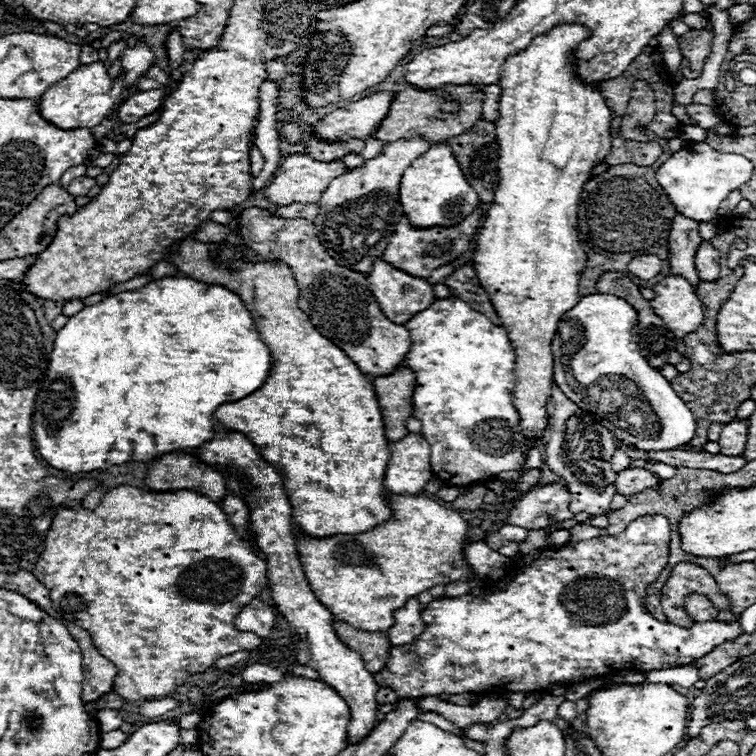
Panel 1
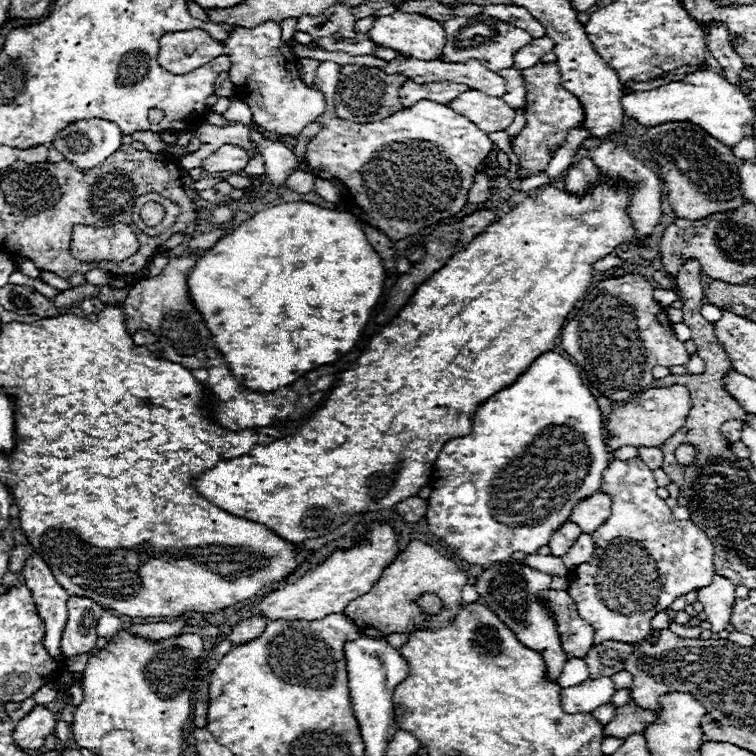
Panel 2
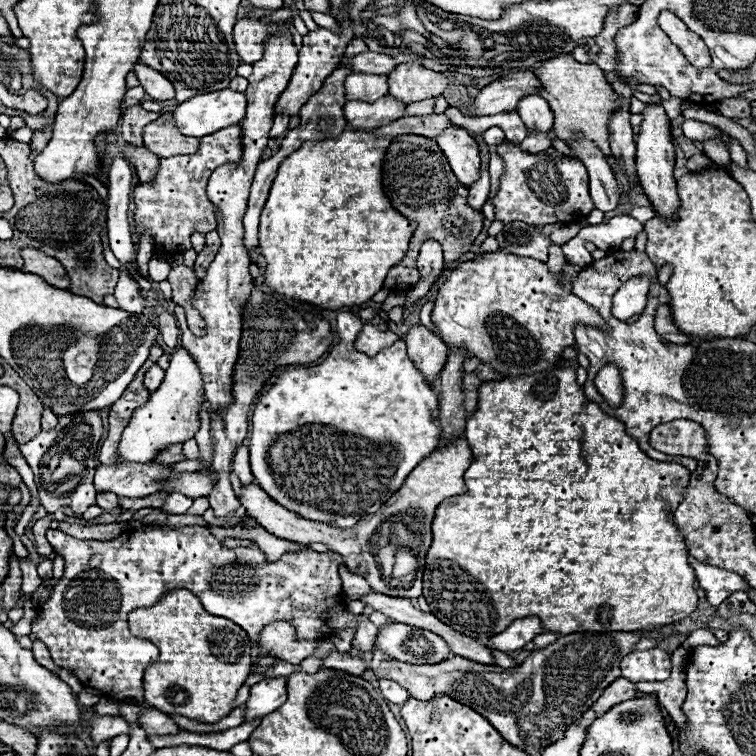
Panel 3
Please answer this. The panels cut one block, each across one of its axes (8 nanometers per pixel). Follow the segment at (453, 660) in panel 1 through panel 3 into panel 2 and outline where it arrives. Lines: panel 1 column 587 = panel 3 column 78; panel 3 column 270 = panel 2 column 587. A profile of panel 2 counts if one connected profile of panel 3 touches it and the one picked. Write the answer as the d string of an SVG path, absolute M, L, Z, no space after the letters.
M612 460L604 470L602 492L612 498L610 518L592 534L596 550L592 558L584 564L578 564L572 570L568 594L576 600L576 608L588 624L592 624L596 636L594 644L604 640L622 640L622 642L640 642L650 634L652 618L666 610L676 598L688 594L690 590L700 590L712 582L714 576L714 546L710 538L694 522L676 522L672 510L662 498L656 496L658 484L654 472L640 460Z

